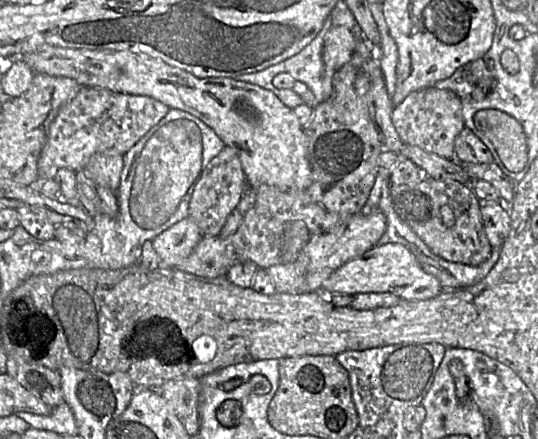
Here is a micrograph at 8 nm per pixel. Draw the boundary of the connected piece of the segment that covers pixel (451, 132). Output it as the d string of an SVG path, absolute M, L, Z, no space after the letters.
M428 87L412 92L394 107L391 119L404 144L417 146L447 159L455 157L455 138L465 125L461 100L453 91Z

